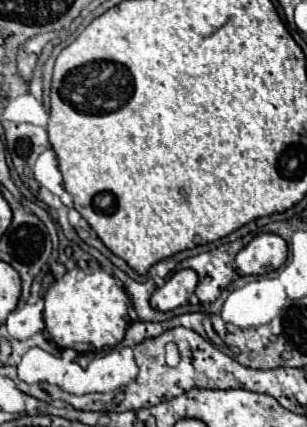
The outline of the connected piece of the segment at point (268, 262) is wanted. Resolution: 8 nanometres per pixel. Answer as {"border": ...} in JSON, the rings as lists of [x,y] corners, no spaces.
{"border":[[[277,234],[255,236],[237,256],[235,268],[239,274],[261,276],[277,270],[287,260],[287,244]]]}

